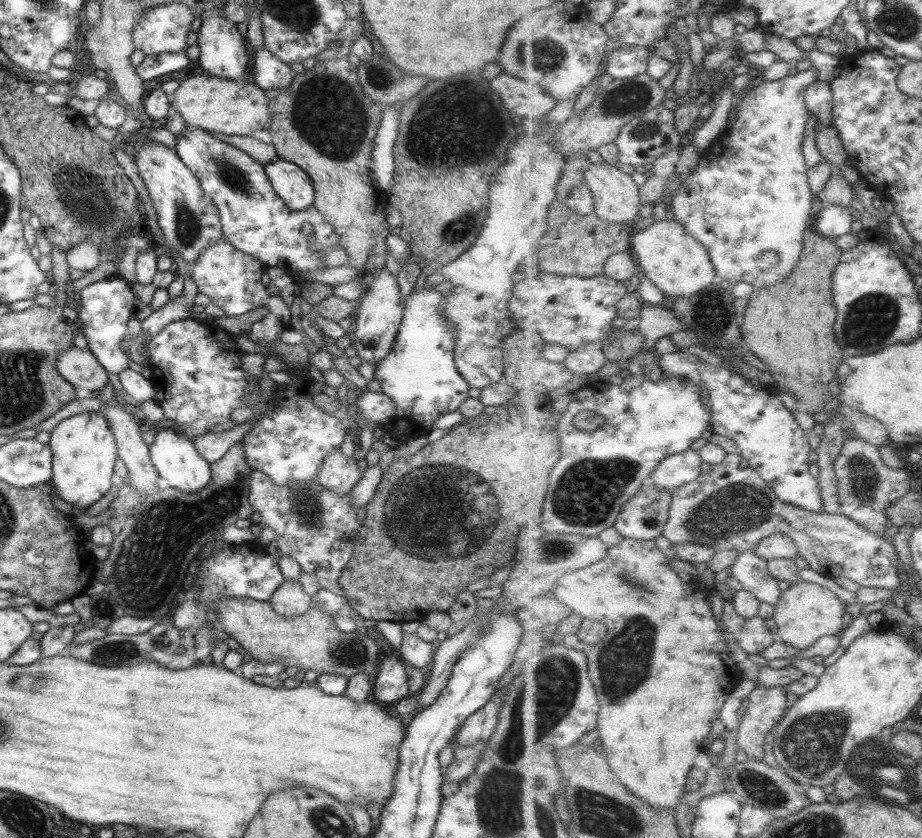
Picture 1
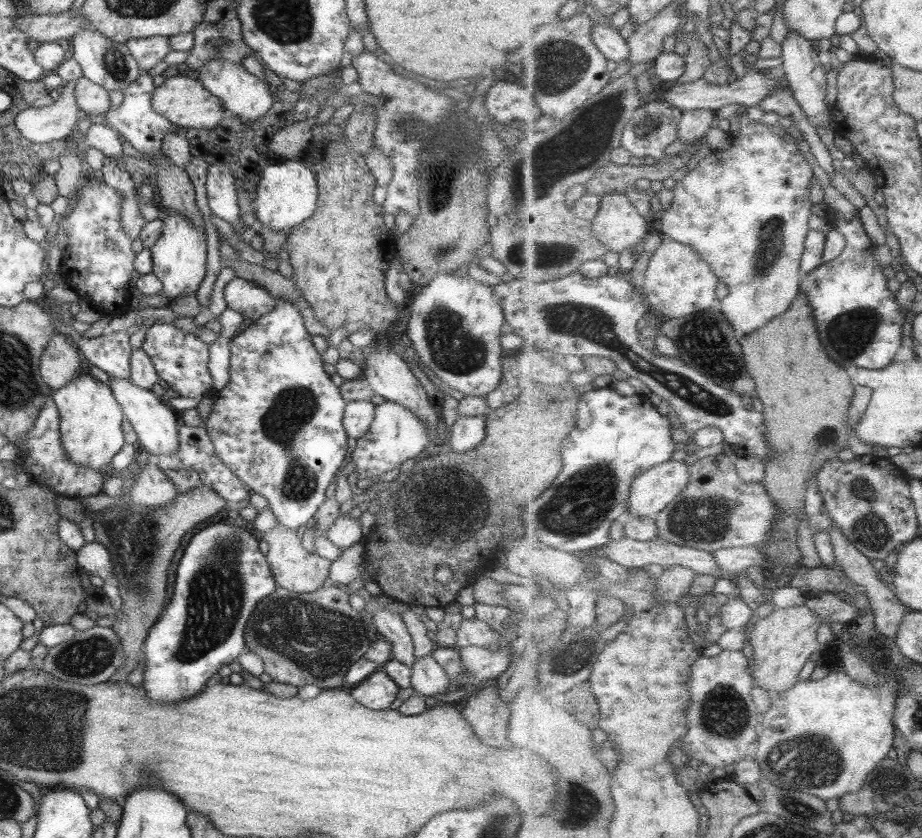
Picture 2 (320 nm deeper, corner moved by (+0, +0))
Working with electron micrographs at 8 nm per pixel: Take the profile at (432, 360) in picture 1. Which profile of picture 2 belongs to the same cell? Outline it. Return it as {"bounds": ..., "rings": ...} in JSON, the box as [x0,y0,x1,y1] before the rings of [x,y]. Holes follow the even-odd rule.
{"bounds":[350,401,428,478],"rings":[[[383,401],[375,406],[372,423],[356,440],[350,458],[353,462],[353,470],[357,474],[356,478],[375,478],[401,466],[405,460],[418,459],[425,455],[428,449],[426,426],[400,404]]]}

